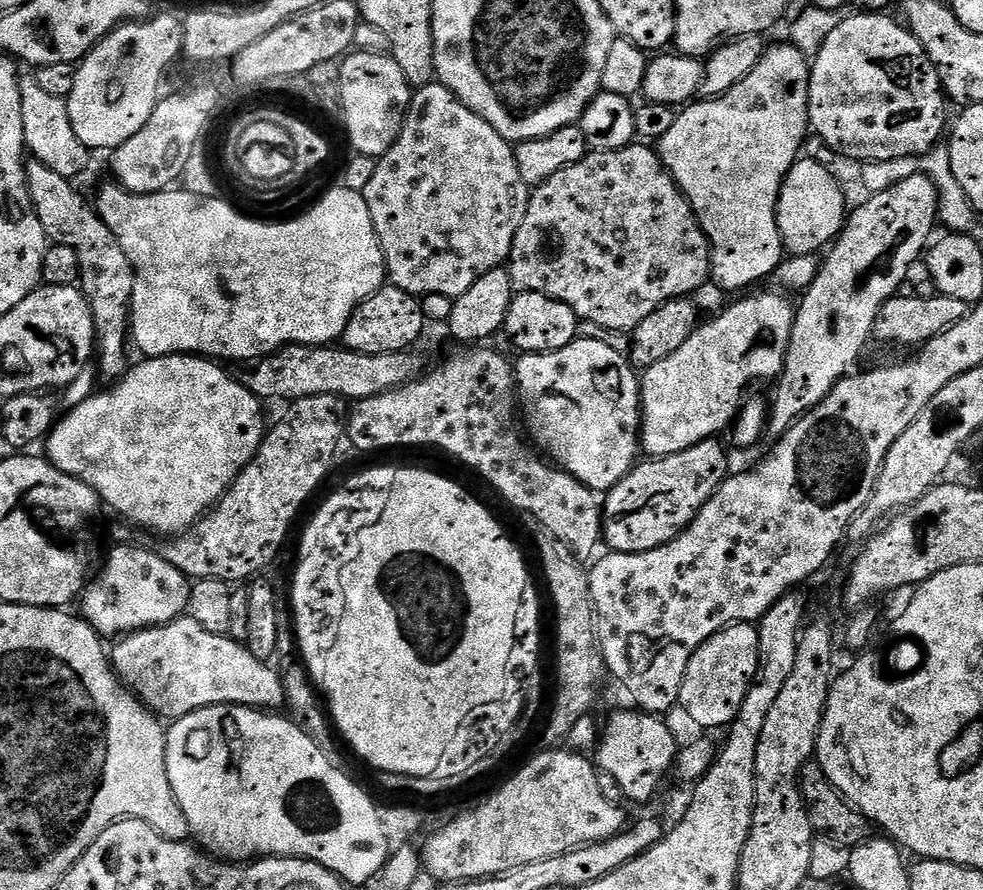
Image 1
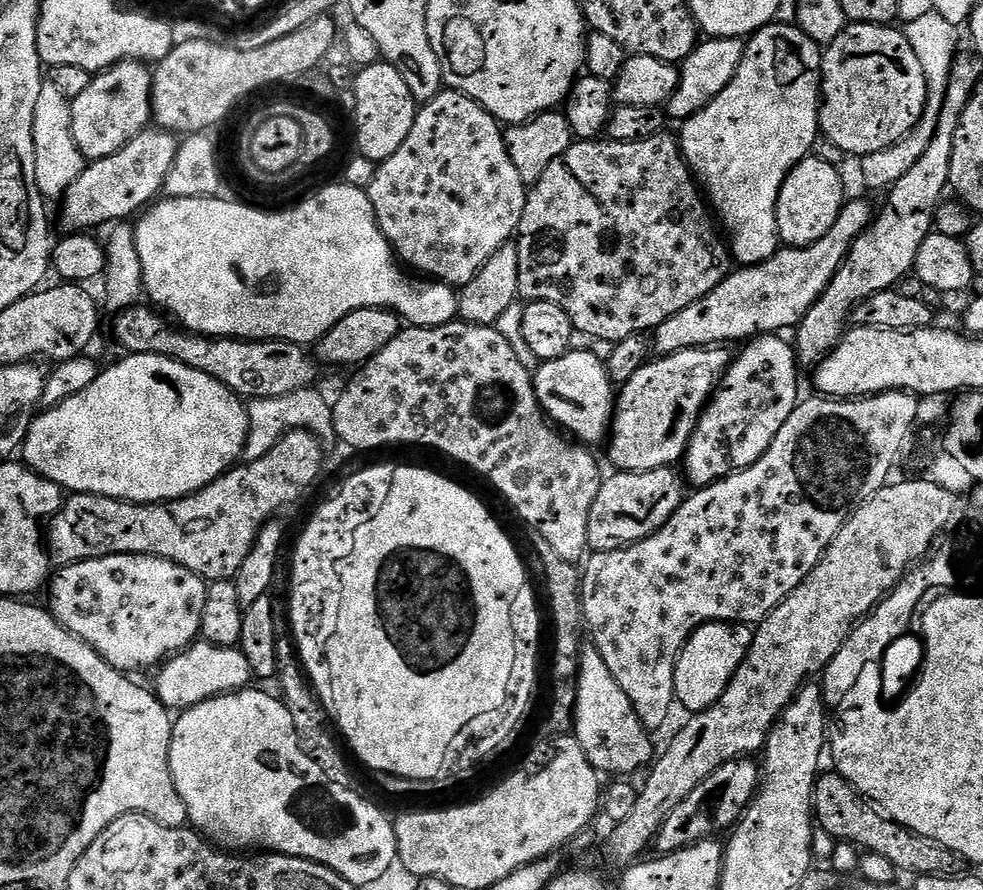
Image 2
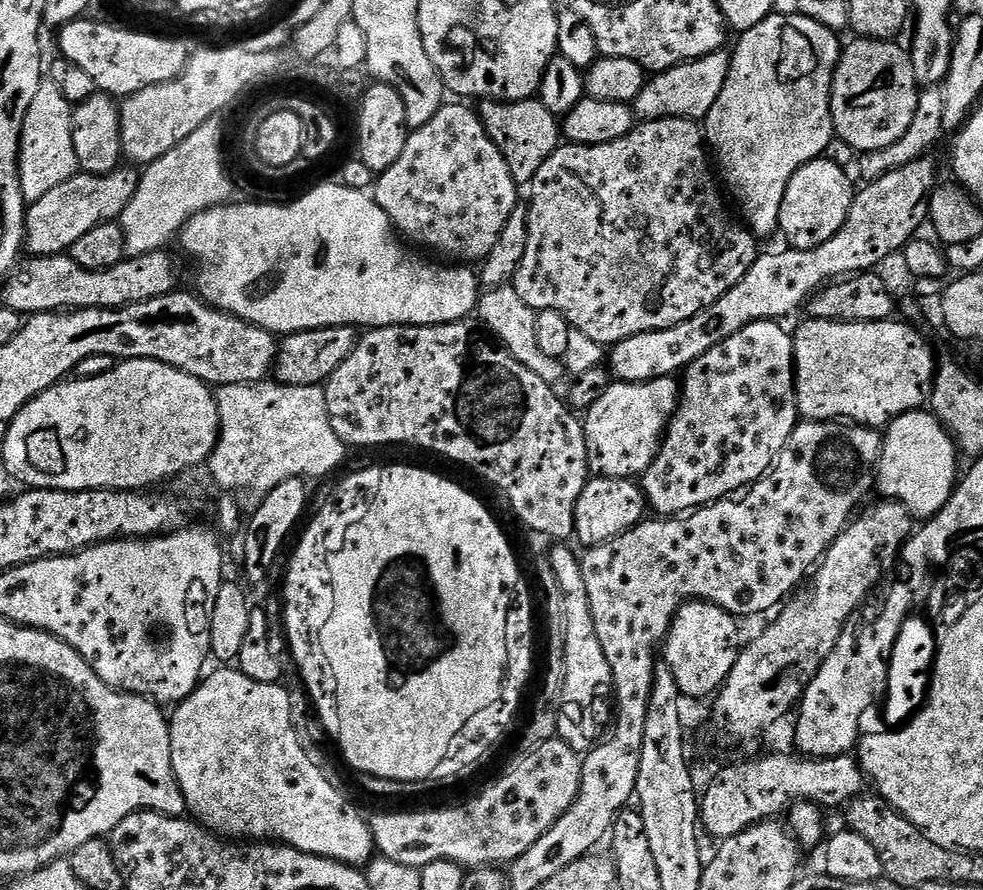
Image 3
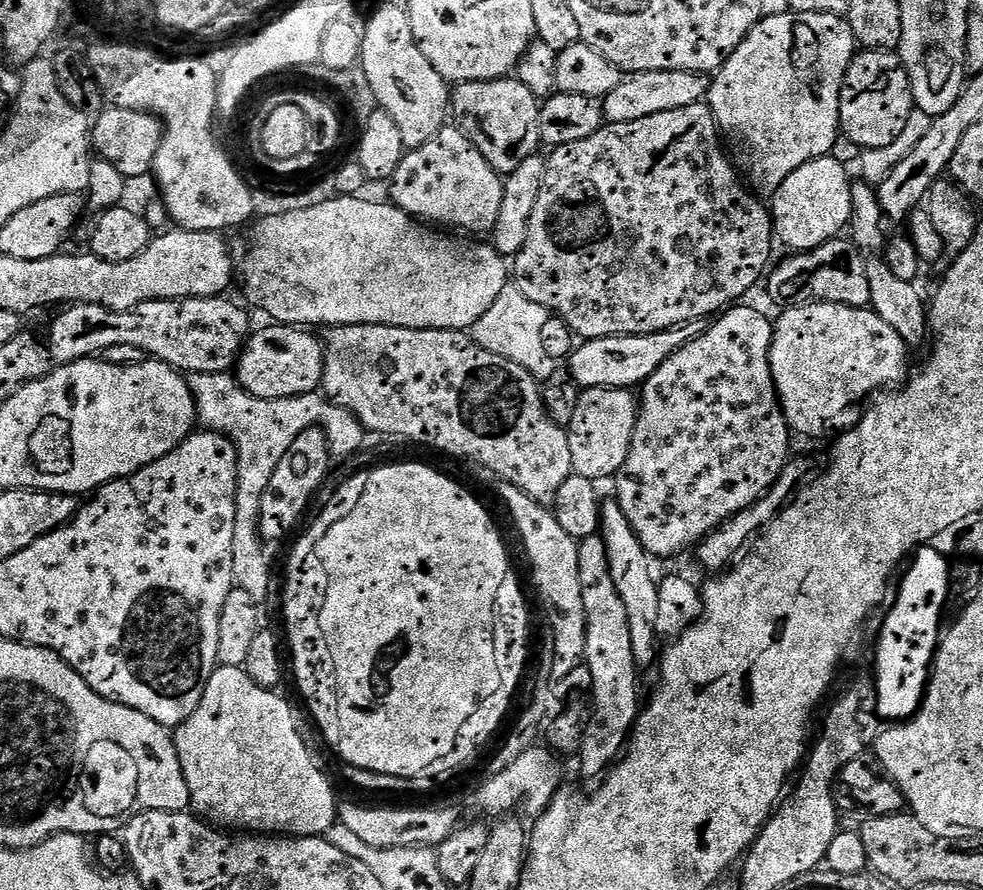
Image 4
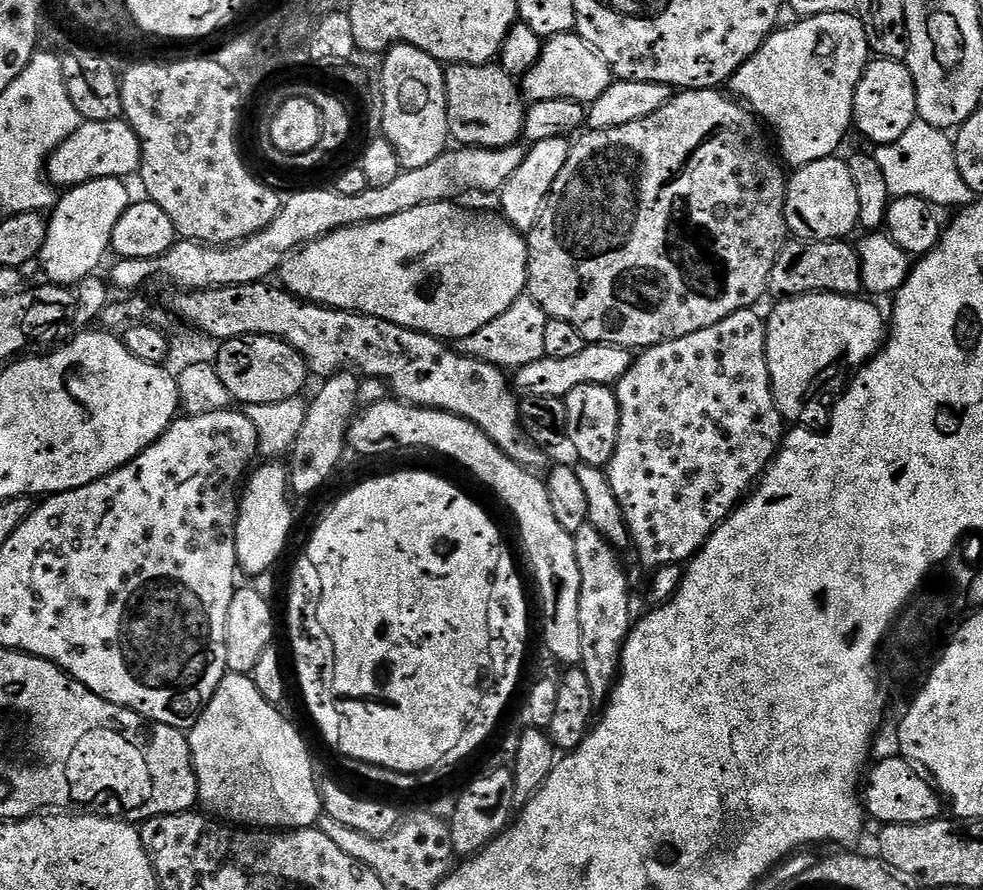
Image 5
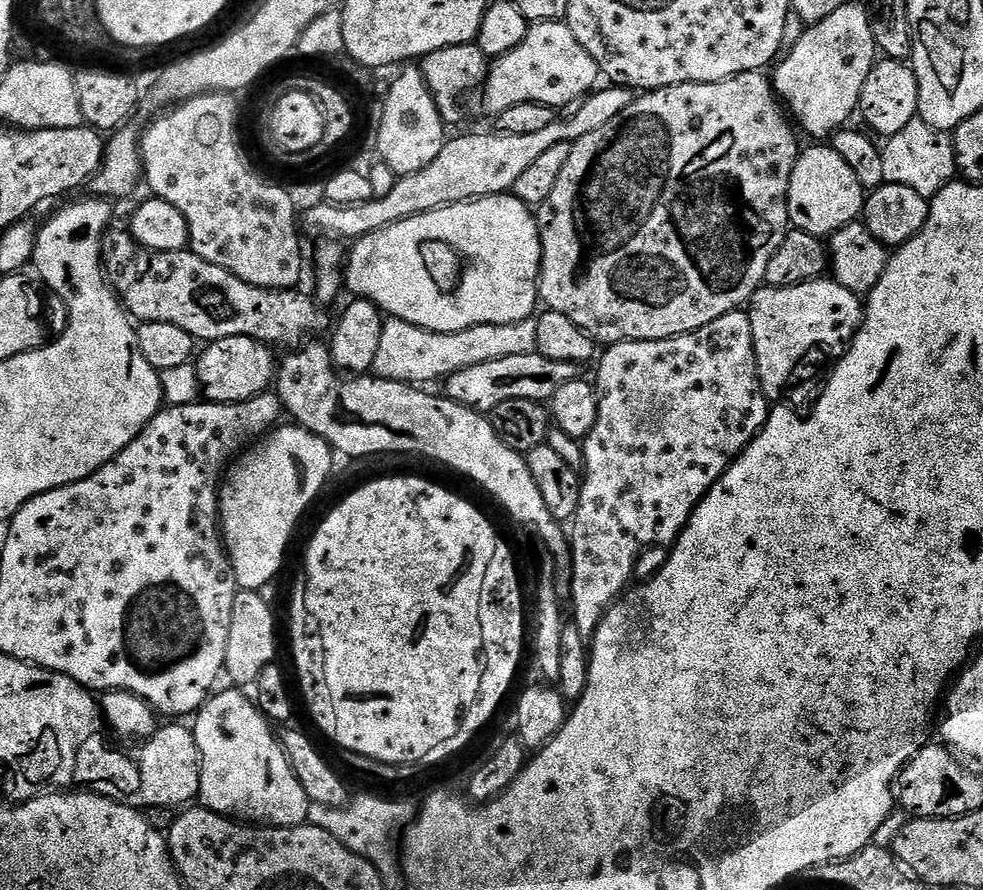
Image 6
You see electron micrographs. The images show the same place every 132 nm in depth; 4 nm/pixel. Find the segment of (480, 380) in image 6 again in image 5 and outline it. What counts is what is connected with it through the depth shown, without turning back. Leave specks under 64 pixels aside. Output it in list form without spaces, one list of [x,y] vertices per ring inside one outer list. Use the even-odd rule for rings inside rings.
[[[585,343],[579,354],[570,358],[550,358],[543,356],[540,360],[530,362],[515,369],[514,387],[517,393],[524,396],[568,396],[574,386],[586,386],[587,384],[606,384],[614,386],[626,374],[626,370],[632,365],[634,356],[629,349],[613,344]]]

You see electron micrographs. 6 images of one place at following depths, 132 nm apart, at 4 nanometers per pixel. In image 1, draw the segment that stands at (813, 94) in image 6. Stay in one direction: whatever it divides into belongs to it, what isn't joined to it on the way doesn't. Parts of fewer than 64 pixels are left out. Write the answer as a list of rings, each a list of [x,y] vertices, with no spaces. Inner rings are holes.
[[[791,42],[783,43],[776,44],[773,48],[771,45],[765,51],[764,57],[758,62],[758,66],[754,66],[754,70],[750,70],[750,74],[746,74],[746,78],[742,82],[738,82],[738,86],[734,86],[726,94],[711,98],[700,98],[687,106],[681,107],[674,118],[674,126],[670,126],[670,131],[667,134],[662,134],[662,138],[658,141],[660,160],[666,166],[668,173],[674,178],[676,185],[680,187],[680,193],[690,202],[690,206],[706,234],[708,244],[712,248],[711,283],[713,285],[716,283],[724,292],[736,292],[739,288],[748,288],[751,284],[756,284],[759,280],[766,279],[767,276],[771,277],[786,256],[784,243],[780,237],[778,222],[776,221],[776,207],[782,190],[782,182],[786,178],[786,174],[796,164],[802,149],[805,147],[805,139],[810,132],[808,123],[808,87],[810,86],[812,70],[809,57],[802,55]]]

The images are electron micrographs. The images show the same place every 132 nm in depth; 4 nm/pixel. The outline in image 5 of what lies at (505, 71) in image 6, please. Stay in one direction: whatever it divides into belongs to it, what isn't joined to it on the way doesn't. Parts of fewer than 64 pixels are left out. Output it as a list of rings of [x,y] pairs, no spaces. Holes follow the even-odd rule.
[[[570,31],[544,40],[540,57],[522,77],[522,92],[529,101],[566,98],[587,106],[602,98],[613,82],[614,77],[606,58],[602,58],[602,54],[598,54],[590,42],[576,35],[575,31]]]

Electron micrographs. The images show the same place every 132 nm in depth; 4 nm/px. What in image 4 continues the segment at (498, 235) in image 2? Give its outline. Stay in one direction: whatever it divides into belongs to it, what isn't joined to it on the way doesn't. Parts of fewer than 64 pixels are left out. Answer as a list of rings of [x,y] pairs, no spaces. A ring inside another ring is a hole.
[[[445,126],[430,143],[405,151],[398,170],[394,170],[390,187],[392,187],[391,203],[404,211],[407,216],[432,226],[443,226],[445,229],[465,228],[468,232],[488,234],[495,228],[498,214],[502,214],[504,177],[492,169],[486,158],[482,158],[478,146],[474,146],[474,142],[458,126],[452,128]]]

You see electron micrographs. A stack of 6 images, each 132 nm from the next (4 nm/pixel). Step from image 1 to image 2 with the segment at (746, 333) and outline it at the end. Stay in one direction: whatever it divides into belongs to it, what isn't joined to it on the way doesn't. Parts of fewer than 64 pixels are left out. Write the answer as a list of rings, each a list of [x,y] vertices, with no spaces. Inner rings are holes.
[[[724,346],[710,348],[691,348],[675,352],[669,356],[660,356],[644,364],[619,389],[614,400],[608,456],[622,472],[645,472],[679,465],[684,459],[690,438],[704,413],[704,407],[712,399],[713,392],[721,383],[724,372],[732,363],[733,353]]]

